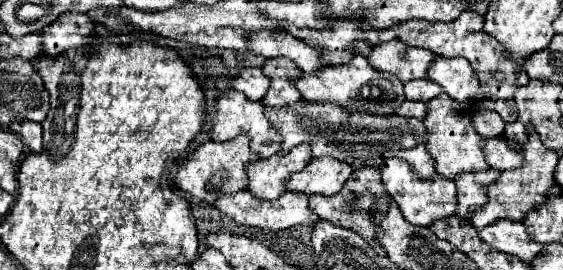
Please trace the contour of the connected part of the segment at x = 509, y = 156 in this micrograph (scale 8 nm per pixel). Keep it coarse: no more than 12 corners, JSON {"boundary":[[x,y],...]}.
{"boundary":[[504,136],[484,140],[490,168],[512,170],[520,156],[508,148]]}

